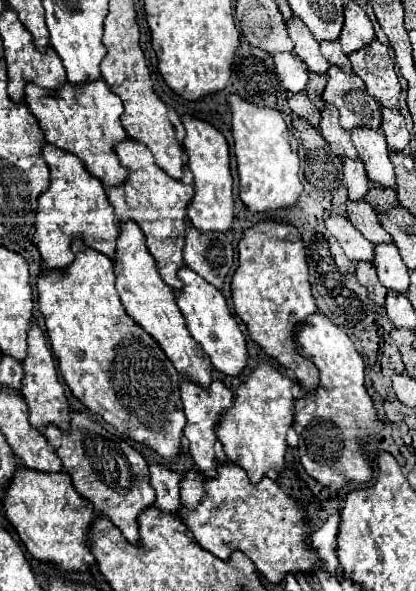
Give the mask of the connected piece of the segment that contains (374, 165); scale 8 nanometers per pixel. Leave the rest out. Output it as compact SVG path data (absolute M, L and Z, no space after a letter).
M355 129L351 131L351 141L367 169L369 181L385 189L395 187L395 173L389 161L389 147L383 131Z

